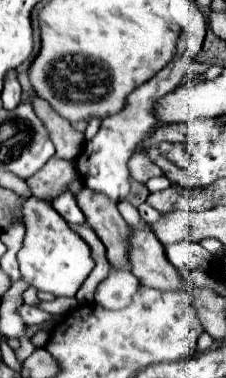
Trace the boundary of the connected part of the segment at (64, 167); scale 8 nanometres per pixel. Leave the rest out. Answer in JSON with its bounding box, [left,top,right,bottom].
[28,156,78,198]

